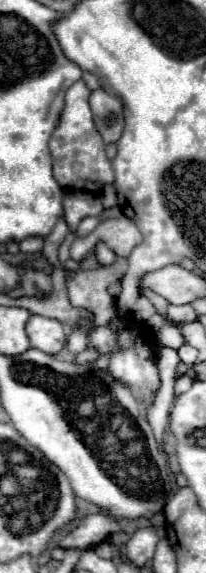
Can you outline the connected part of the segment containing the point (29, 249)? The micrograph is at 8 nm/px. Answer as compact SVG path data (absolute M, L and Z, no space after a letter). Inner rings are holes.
M31 236L31 238L25 238L21 244L19 244L21 252L27 252L27 254L35 254L35 252L41 252L43 248L43 238L41 236Z

